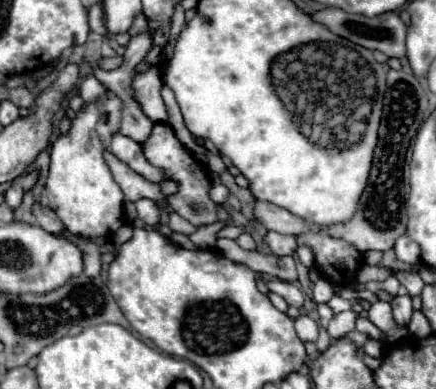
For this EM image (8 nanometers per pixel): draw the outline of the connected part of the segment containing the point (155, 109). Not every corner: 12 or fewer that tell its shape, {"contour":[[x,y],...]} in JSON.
{"contour":[[151,65],[133,77],[133,99],[153,123],[167,123],[163,71]]}

